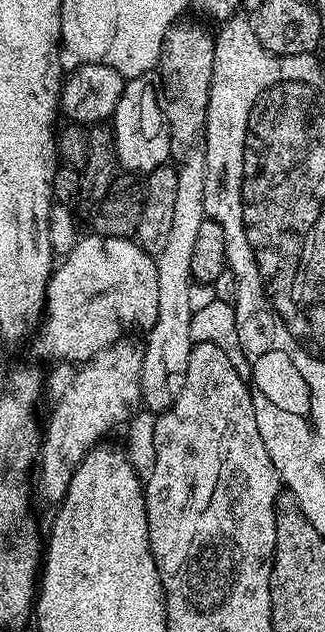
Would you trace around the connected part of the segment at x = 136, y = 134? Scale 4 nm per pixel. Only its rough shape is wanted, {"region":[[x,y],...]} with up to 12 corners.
{"region":[[130,79],[111,117],[129,174],[170,159],[159,92]]}

